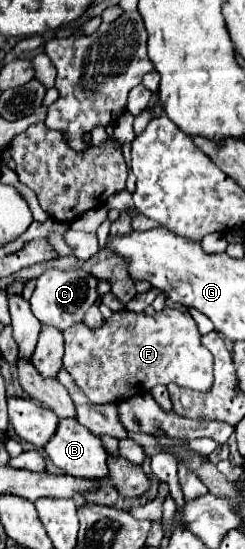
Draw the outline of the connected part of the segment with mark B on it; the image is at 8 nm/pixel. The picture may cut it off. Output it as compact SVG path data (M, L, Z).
M62 419L58 431L54 433L54 439L50 439L44 451L52 459L52 463L66 475L78 479L94 479L94 481L102 481L108 477L108 467L106 467L108 455L102 447L102 441L96 435L90 435L90 431L86 431L86 427L82 427L76 419Z

